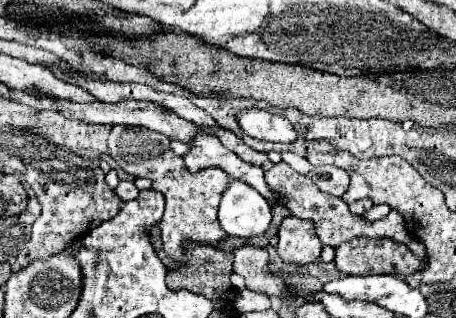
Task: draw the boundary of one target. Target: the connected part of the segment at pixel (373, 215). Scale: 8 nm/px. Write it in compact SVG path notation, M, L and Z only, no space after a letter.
M380 204L380 206L372 206L372 208L370 208L368 212L364 212L362 216L366 218L366 222L376 222L376 220L388 216L388 212L390 212L390 208L388 208L386 204Z

